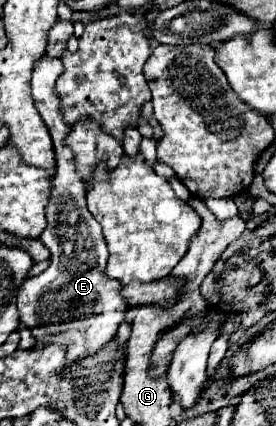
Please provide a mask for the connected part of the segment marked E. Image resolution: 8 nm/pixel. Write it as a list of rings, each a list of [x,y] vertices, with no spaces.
[[[43,54],[39,62],[33,66],[31,78],[31,94],[35,100],[35,108],[39,110],[43,122],[49,128],[55,146],[57,172],[51,190],[51,200],[47,206],[47,228],[41,234],[41,242],[51,252],[51,264],[39,276],[31,276],[19,288],[17,306],[21,324],[35,328],[43,324],[63,324],[73,322],[73,340],[69,336],[59,338],[59,344],[67,344],[67,366],[95,356],[105,344],[109,344],[119,324],[127,314],[127,300],[123,298],[123,282],[111,280],[105,274],[107,264],[107,244],[101,232],[99,222],[91,216],[85,206],[85,186],[79,182],[75,174],[75,166],[71,166],[71,150],[63,146],[63,134],[67,134],[69,126],[63,126],[63,118],[59,118],[59,98],[55,98],[55,78],[63,72],[63,64],[59,58],[49,58]]]

